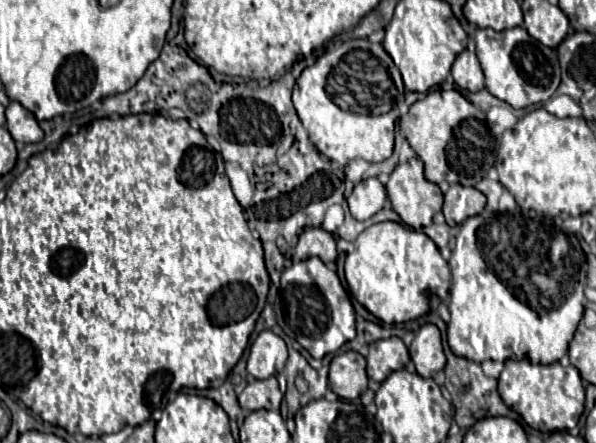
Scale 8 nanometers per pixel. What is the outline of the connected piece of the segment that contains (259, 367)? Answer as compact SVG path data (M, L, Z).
M264 330L250 346L248 372L254 378L274 376L284 368L286 358L288 358L286 342L280 336L276 336L272 330Z

